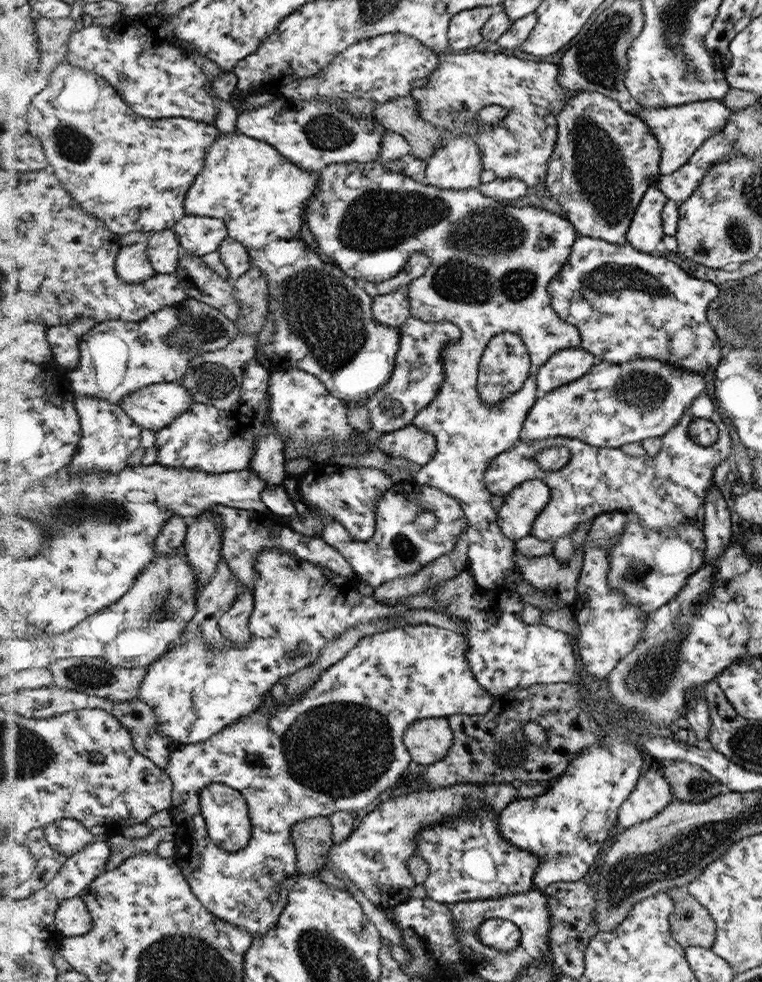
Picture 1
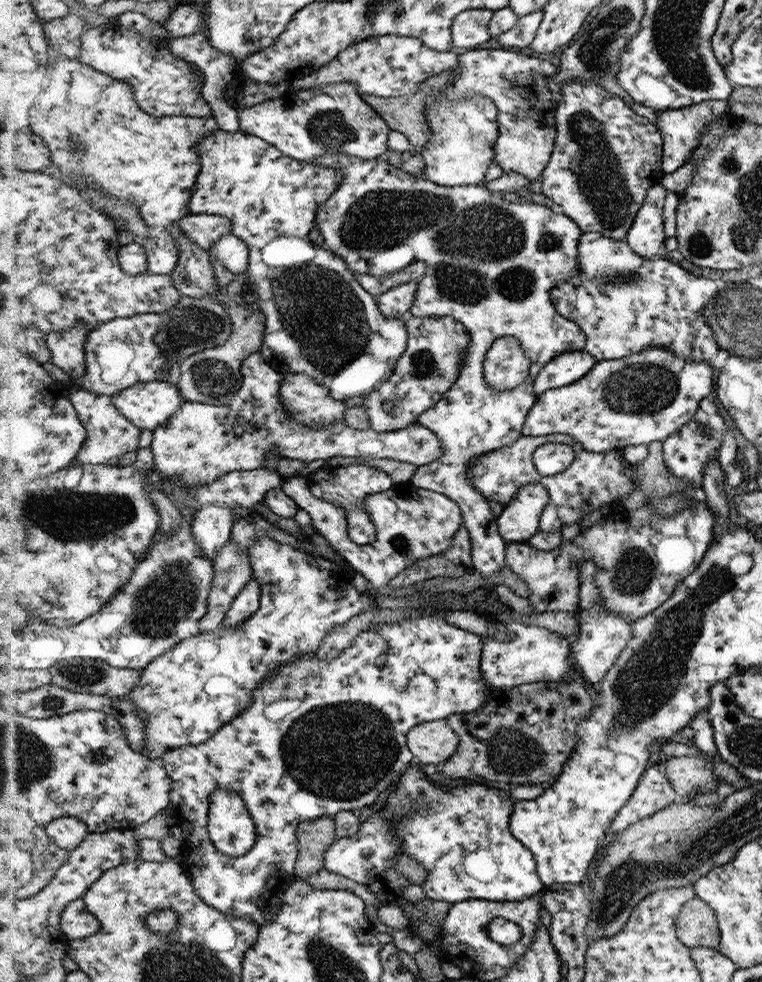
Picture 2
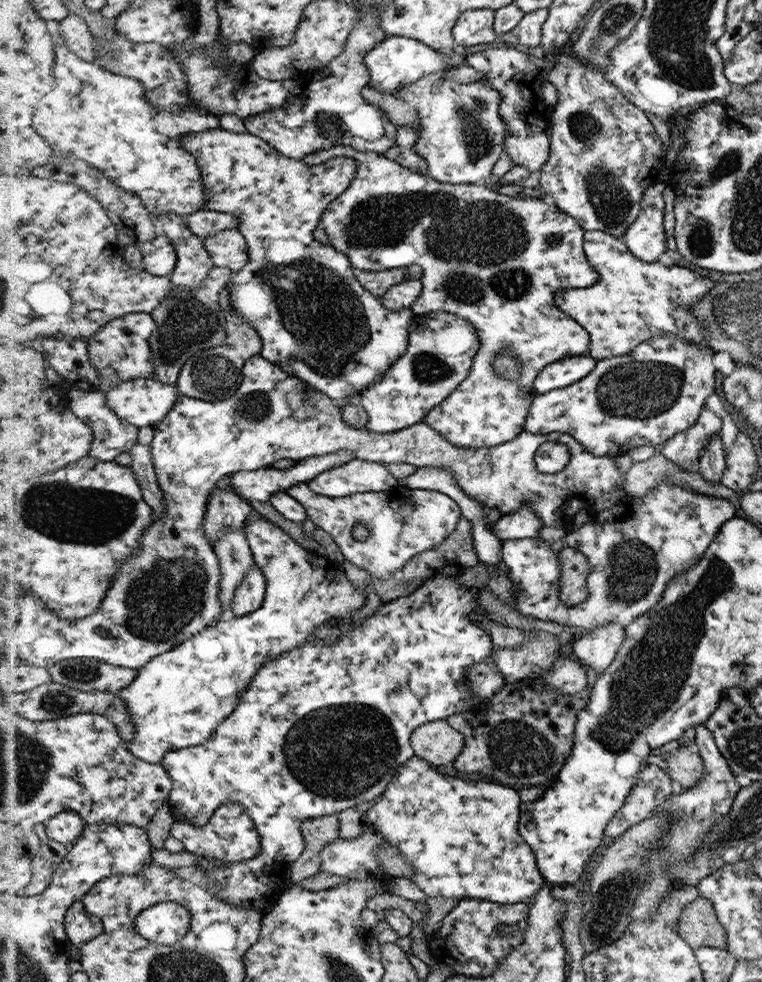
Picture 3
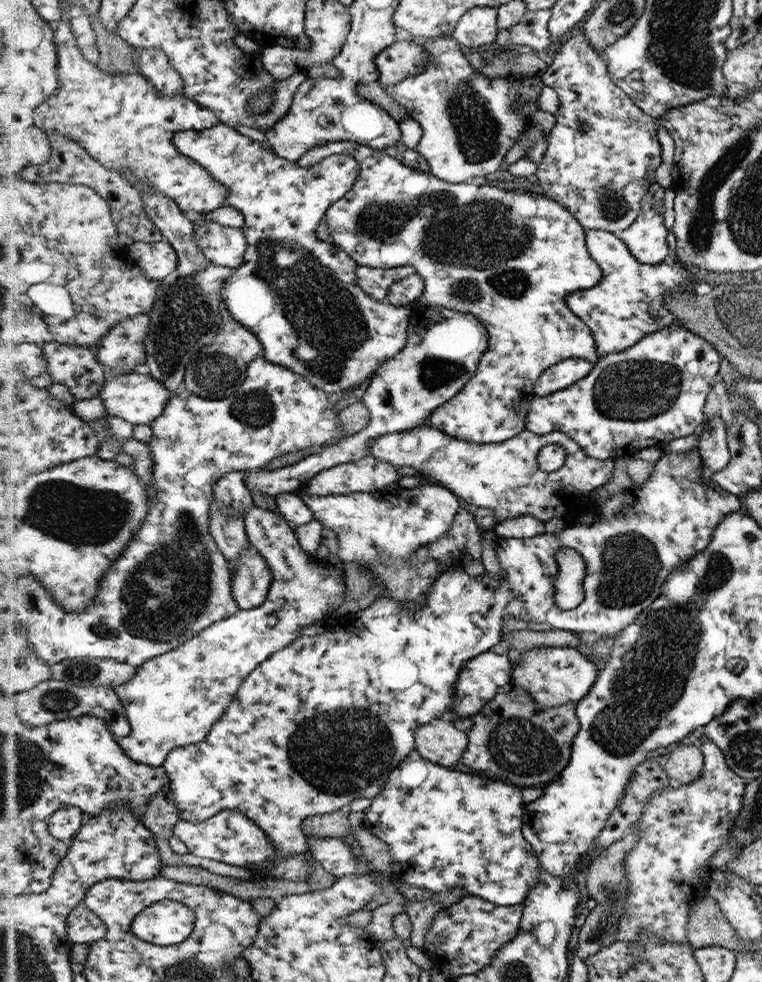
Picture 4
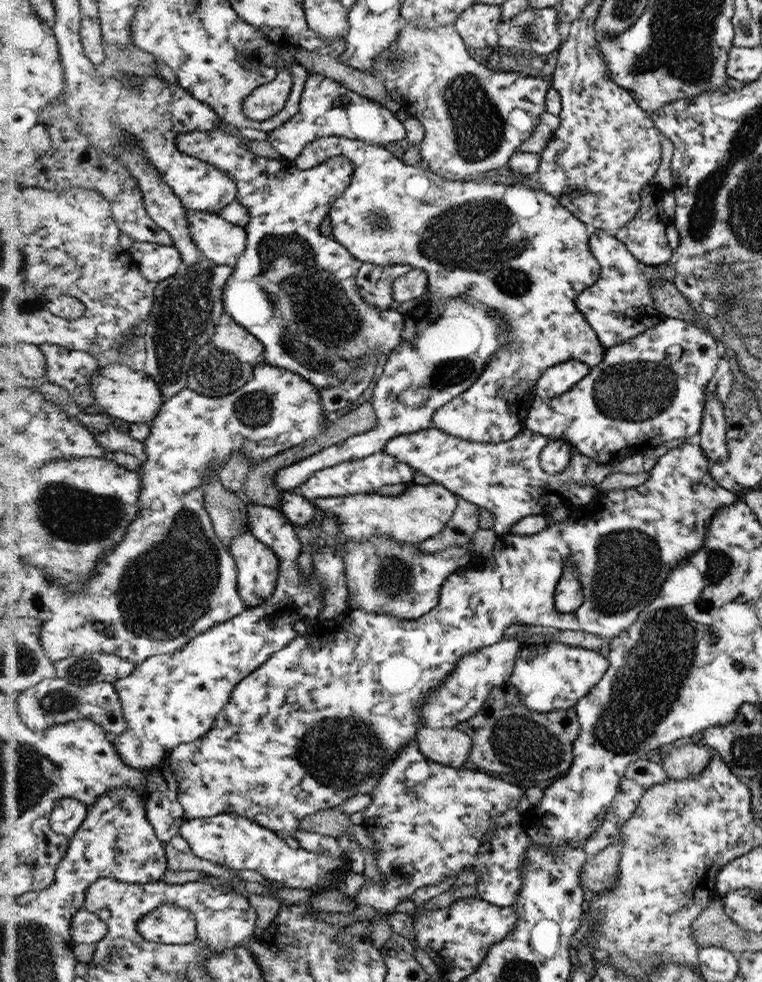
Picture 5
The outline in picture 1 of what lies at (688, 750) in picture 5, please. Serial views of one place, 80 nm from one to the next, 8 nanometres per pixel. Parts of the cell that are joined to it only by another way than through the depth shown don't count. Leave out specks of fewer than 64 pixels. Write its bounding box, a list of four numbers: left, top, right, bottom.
[662,761,722,803]

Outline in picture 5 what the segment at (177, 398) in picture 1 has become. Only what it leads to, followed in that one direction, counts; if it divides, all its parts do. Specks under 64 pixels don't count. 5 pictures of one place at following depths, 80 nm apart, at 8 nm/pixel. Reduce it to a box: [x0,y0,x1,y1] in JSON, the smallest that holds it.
[94,362,165,424]

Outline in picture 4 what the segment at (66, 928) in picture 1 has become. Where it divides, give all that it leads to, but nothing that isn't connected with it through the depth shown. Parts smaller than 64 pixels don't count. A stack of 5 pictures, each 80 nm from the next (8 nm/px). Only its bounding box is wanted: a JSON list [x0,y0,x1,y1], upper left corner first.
[69,904,109,944]

